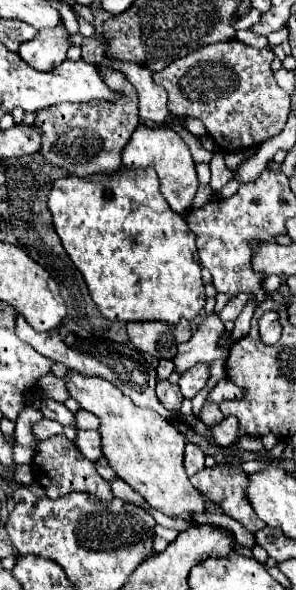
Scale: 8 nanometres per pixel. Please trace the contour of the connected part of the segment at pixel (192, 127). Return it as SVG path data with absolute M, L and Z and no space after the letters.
M185 118L183 120L183 126L185 126L185 130L189 132L189 134L193 134L193 136L205 136L207 132L205 132L205 126L201 124L201 120L197 120L197 118Z

